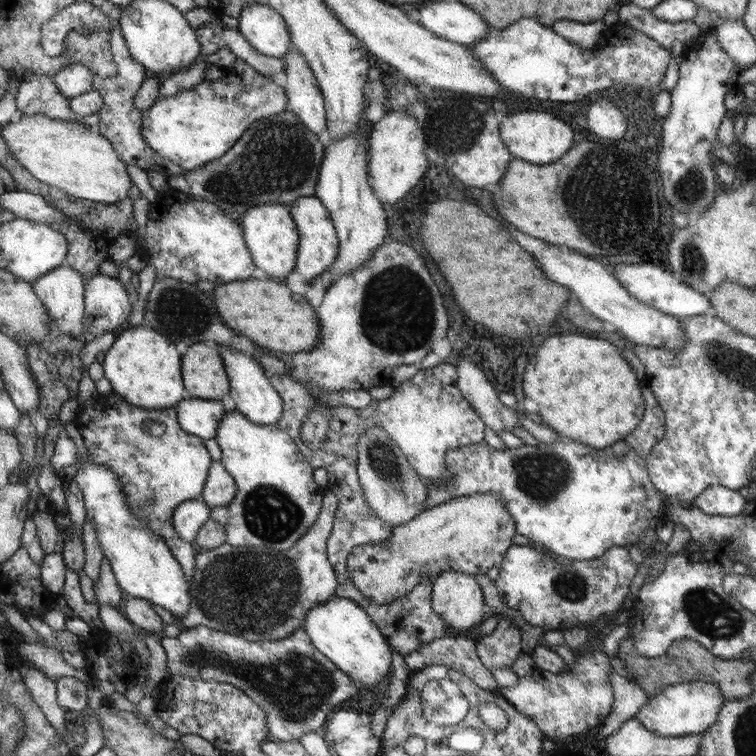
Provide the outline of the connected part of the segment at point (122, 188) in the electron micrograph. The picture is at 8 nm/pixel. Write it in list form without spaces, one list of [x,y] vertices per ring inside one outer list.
[[[22,114],[15,123],[1,125],[1,130],[13,157],[40,182],[94,202],[112,204],[128,197],[131,177],[127,164],[116,154],[110,139],[91,132],[82,122]]]

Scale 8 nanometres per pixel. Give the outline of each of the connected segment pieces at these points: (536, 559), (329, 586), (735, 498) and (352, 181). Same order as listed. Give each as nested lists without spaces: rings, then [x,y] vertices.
[[[512,543],[499,566],[495,585],[502,600],[518,610],[528,624],[563,630],[610,615],[616,612],[616,606],[620,610],[634,576],[636,566],[630,560],[628,547],[613,546],[599,559],[570,560],[570,564],[564,564],[533,547]]]
[[[326,488],[323,508],[319,520],[308,533],[300,537],[298,544],[286,550],[274,550],[257,546],[232,546],[224,543],[218,548],[199,550],[195,560],[195,571],[191,578],[191,608],[183,618],[186,628],[207,626],[247,638],[250,642],[268,642],[291,636],[296,629],[302,629],[305,618],[312,609],[328,602],[339,586],[338,574],[327,557],[327,540],[333,530],[337,511],[336,492]]]
[[[712,485],[695,498],[693,505],[714,516],[736,516],[749,503],[750,493]]]
[[[367,122],[361,132],[327,142],[319,168],[315,197],[330,211],[340,240],[339,257],[319,277],[326,283],[326,287],[330,287],[338,279],[338,275],[348,275],[364,265],[368,259],[372,259],[376,248],[386,242],[389,234],[383,202],[370,185],[370,174],[367,170],[370,160],[370,125],[374,127],[376,123]]]

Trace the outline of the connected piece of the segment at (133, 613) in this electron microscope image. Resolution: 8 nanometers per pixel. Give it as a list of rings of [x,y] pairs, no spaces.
[[[127,596],[122,602],[122,613],[132,623],[146,633],[160,634],[165,622],[157,613],[156,606],[143,598]]]

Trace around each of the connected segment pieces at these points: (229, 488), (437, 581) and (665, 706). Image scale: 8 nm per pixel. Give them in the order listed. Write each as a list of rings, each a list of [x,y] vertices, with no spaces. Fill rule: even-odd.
[[[213,461],[207,482],[204,485],[202,500],[208,506],[226,506],[235,500],[238,484],[232,474],[220,461]]]
[[[457,570],[440,573],[432,581],[432,606],[451,628],[464,632],[484,620],[487,602],[478,583],[473,574]]]
[[[688,682],[672,684],[663,687],[660,692],[652,693],[649,701],[640,705],[638,712],[633,718],[636,718],[647,730],[654,733],[655,736],[662,738],[684,737],[687,735],[699,735],[711,728],[714,722],[717,722],[717,714],[720,705],[726,701],[722,693],[710,682]]]

